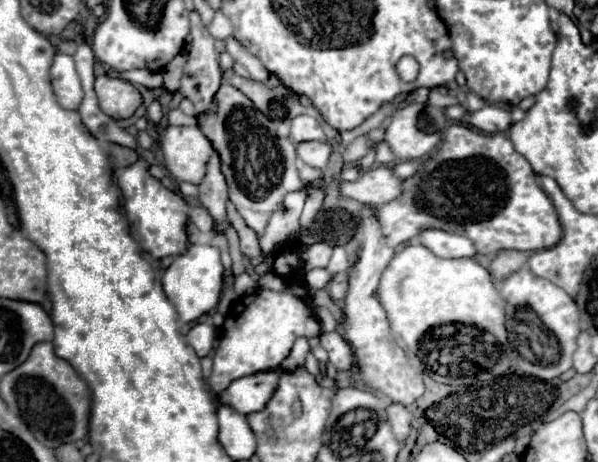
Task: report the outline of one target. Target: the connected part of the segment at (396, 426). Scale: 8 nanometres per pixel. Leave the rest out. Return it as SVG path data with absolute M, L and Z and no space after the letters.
M389 405L387 407L387 417L391 421L393 433L399 441L407 439L409 435L409 421L411 421L411 413L403 407L403 405Z

